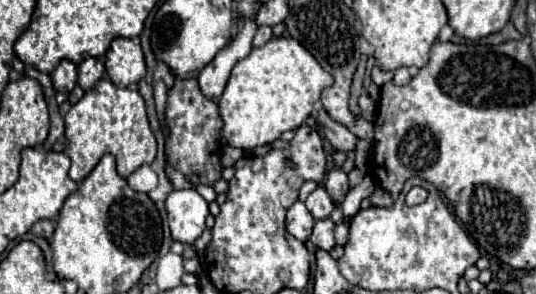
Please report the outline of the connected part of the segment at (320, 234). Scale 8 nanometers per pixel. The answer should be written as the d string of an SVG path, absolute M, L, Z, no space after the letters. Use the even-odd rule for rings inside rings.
M323 219L323 221L317 221L315 227L313 227L313 233L311 233L311 243L317 245L319 249L325 249L325 251L331 251L335 247L335 239L333 239L333 221L331 219Z

